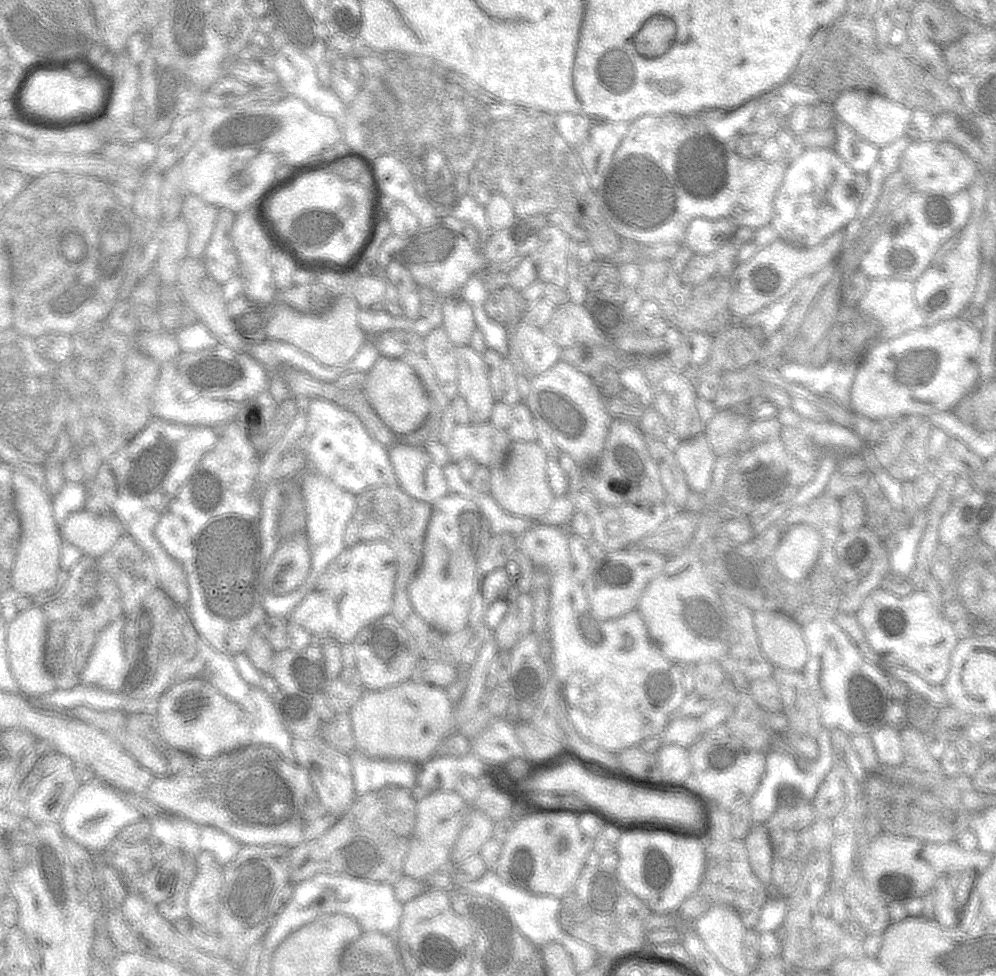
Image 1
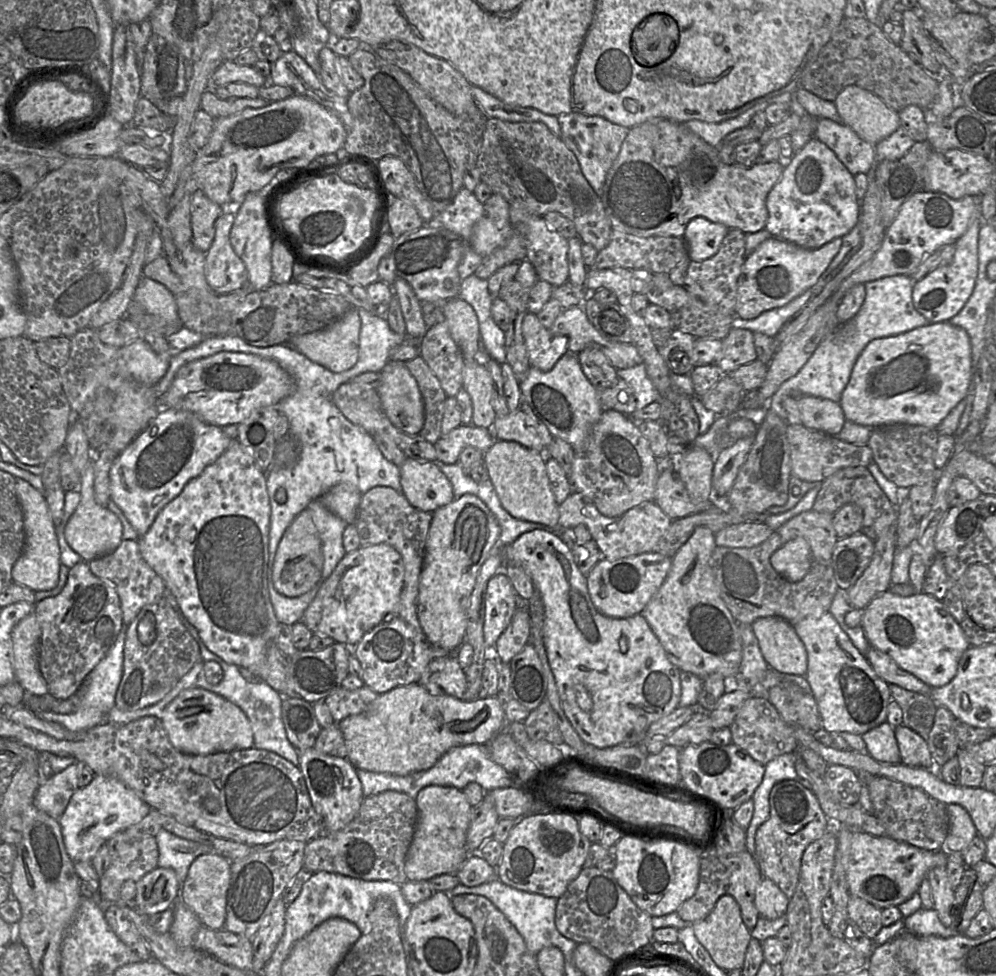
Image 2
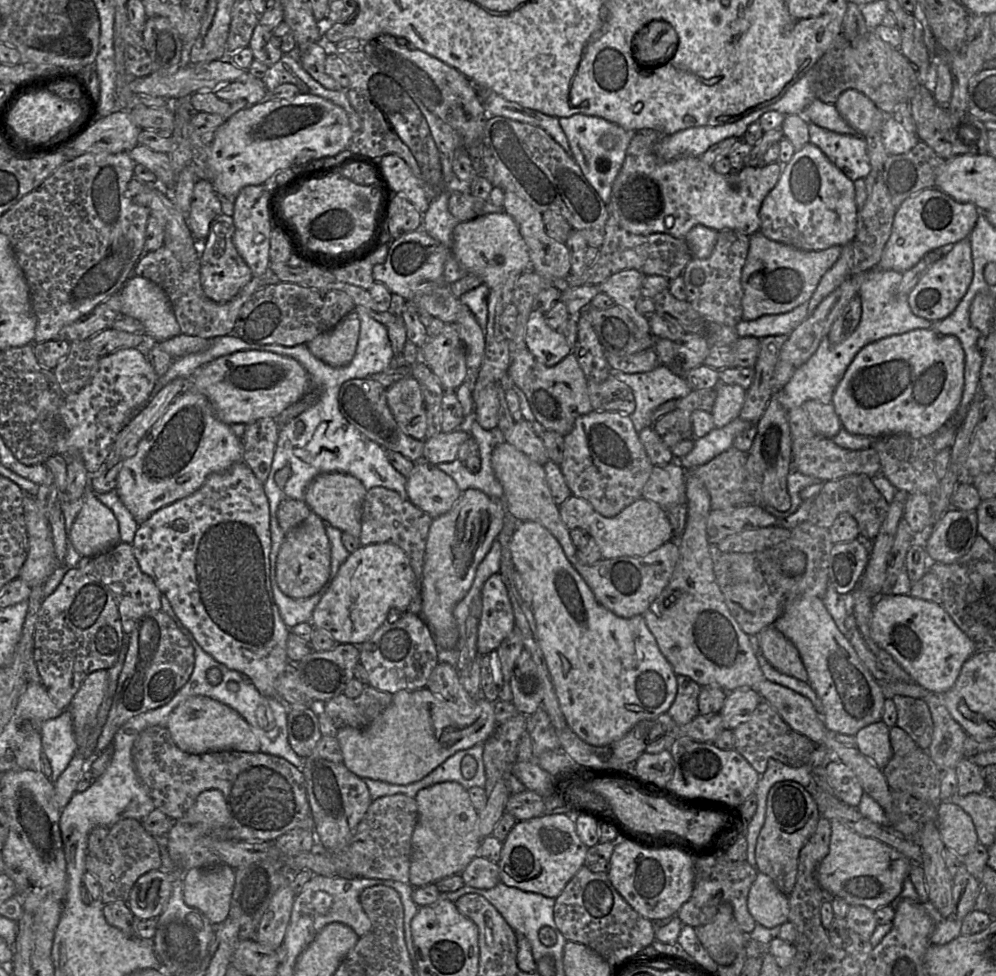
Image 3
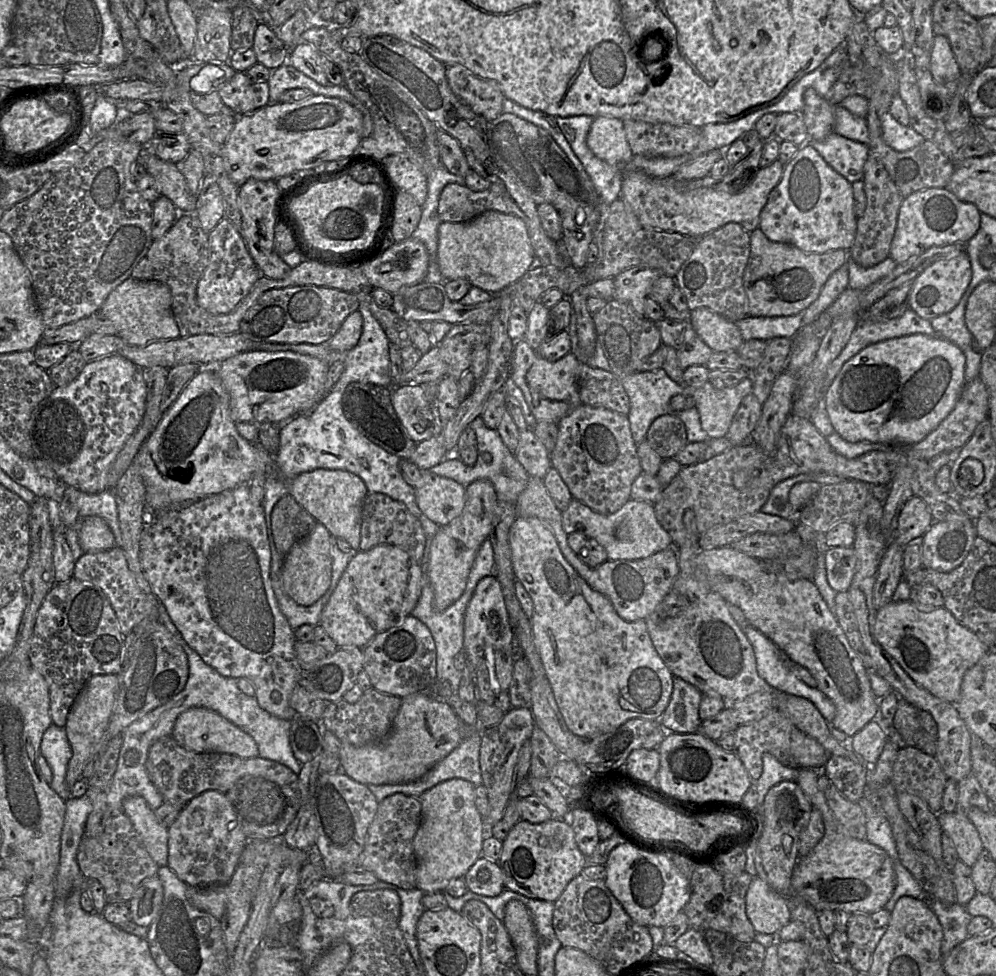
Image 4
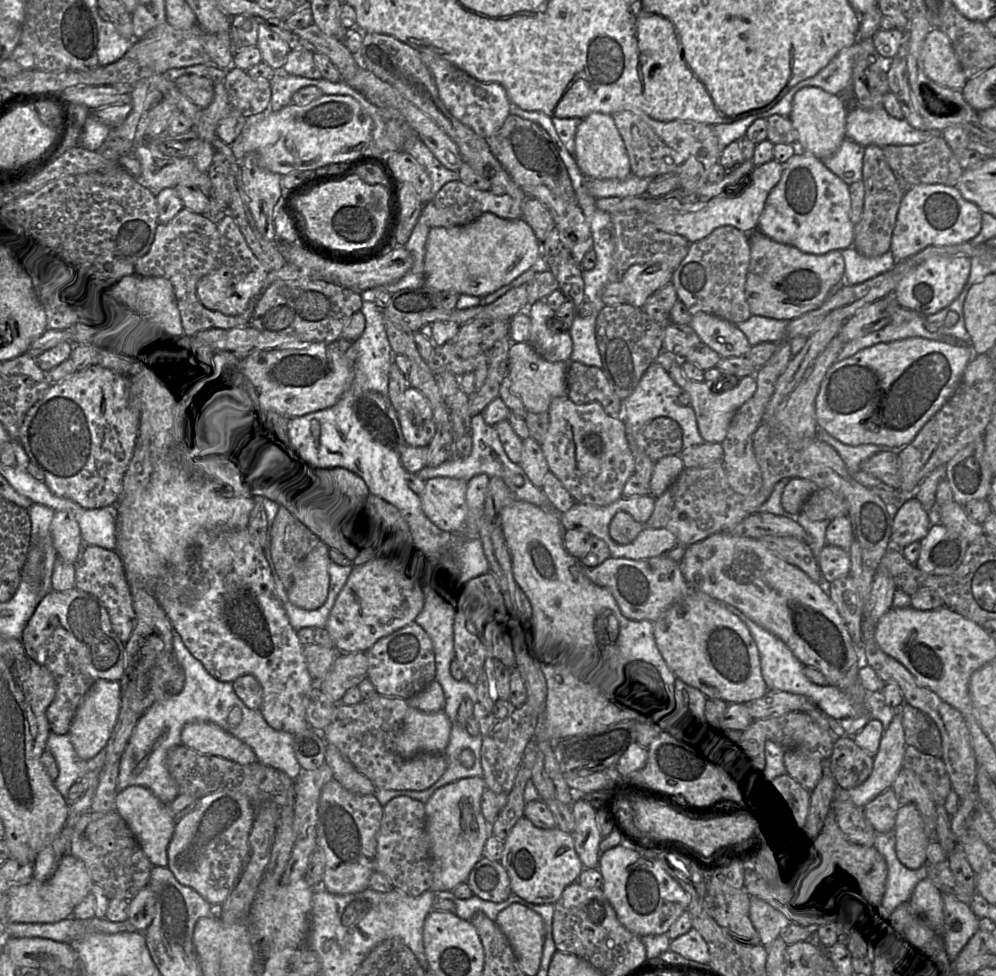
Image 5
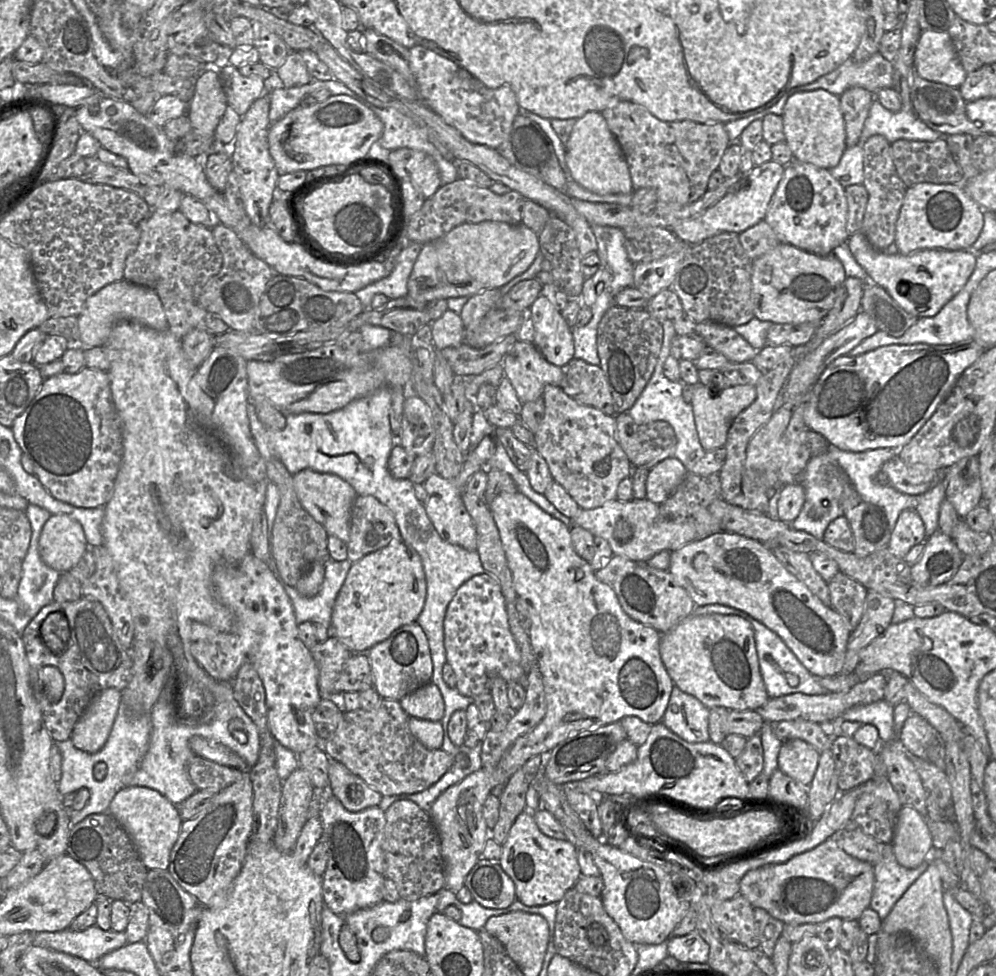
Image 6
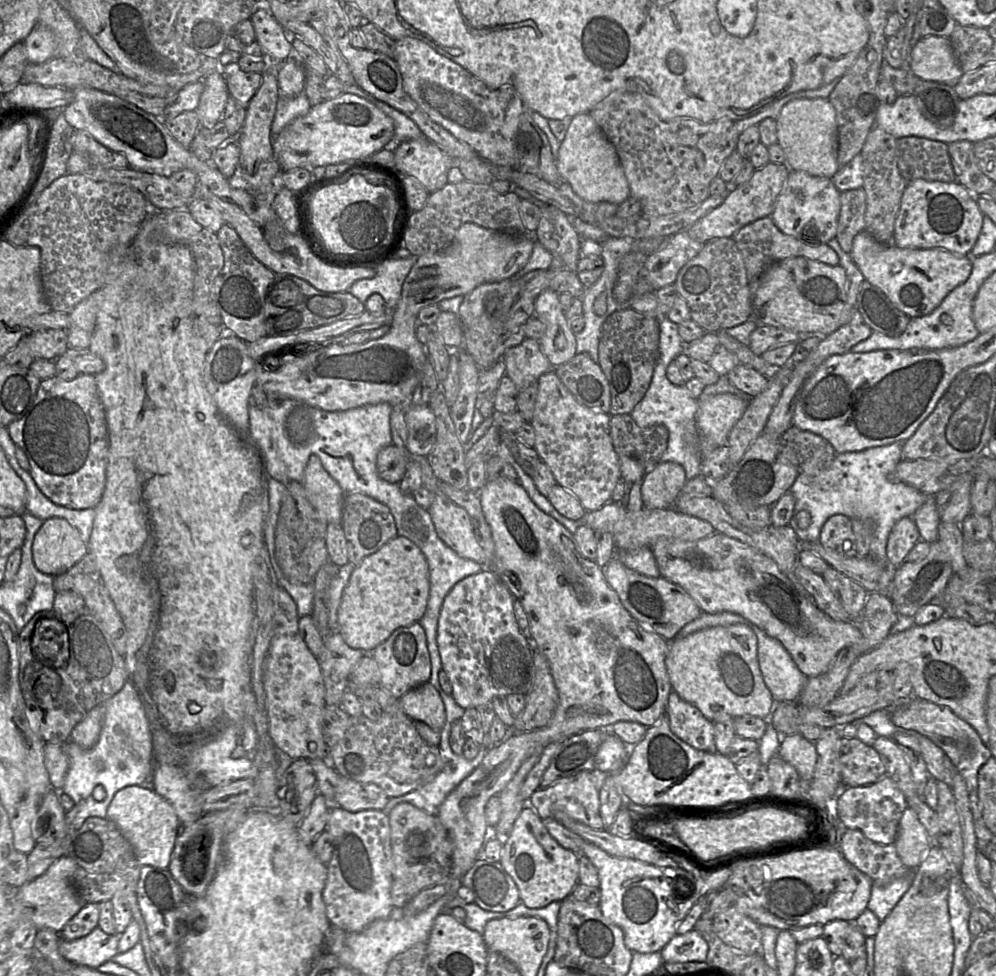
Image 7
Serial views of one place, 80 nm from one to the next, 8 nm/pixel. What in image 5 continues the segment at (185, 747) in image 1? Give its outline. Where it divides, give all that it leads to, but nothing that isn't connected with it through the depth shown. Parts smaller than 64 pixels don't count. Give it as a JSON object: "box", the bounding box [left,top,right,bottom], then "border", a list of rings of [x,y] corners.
{"box":[181,722,256,765],"border":[[[191,722],[181,732],[182,745],[199,753],[219,756],[242,765],[256,761],[249,745],[211,722]]]}

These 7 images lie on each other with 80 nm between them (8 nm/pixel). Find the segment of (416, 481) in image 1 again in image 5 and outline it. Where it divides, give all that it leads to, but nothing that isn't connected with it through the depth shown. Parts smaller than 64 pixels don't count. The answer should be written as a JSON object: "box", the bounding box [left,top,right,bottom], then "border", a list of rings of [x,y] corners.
{"box":[419,477,468,533],"border":[[[433,477],[425,481],[425,488],[419,495],[421,507],[428,519],[440,530],[457,533],[464,527],[468,515],[467,483],[450,477]]]}

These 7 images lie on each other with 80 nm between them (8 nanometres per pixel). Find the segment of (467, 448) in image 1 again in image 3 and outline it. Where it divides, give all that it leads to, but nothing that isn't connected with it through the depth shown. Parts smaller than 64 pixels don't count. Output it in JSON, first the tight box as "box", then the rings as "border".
{"box":[423,428,470,466],"border":[[[459,428],[451,433],[440,432],[424,441],[423,459],[435,466],[450,463],[457,459],[460,445],[470,437],[467,428]]]}

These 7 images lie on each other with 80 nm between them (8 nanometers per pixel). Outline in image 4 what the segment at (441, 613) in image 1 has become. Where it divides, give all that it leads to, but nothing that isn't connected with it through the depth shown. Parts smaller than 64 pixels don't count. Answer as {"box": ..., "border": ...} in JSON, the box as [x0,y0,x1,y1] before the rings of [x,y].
{"box":[426,480,497,611],"border":[[[476,480],[466,487],[465,505],[462,513],[440,529],[431,540],[426,563],[426,577],[433,592],[434,603],[443,611],[457,601],[464,593],[468,577],[481,545],[489,538],[497,494],[489,480]]]}

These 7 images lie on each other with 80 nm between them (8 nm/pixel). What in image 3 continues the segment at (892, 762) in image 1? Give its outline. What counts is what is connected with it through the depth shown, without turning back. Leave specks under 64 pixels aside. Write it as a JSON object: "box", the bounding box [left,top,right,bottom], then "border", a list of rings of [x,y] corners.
{"box":[854,720,894,769],"border":[[[880,720],[863,727],[854,735],[855,747],[881,769],[894,755],[889,738],[889,728]]]}

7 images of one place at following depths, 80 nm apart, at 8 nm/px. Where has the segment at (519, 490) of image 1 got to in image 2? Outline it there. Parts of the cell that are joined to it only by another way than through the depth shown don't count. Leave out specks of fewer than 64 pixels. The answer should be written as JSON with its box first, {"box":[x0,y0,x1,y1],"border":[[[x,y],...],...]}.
{"box":[483,440,559,530],"border":[[[496,440],[485,452],[483,462],[502,507],[513,517],[540,523],[553,530],[559,527],[559,504],[550,489],[546,455],[515,441]]]}

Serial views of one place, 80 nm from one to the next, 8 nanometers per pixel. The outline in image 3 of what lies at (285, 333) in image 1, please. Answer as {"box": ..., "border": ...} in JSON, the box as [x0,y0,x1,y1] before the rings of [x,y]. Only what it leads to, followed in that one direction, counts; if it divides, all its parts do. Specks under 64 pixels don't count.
{"box":[306,311,360,367],"border":[[[355,311],[345,316],[334,328],[324,332],[306,345],[324,363],[341,367],[348,365],[356,352],[360,320]]]}

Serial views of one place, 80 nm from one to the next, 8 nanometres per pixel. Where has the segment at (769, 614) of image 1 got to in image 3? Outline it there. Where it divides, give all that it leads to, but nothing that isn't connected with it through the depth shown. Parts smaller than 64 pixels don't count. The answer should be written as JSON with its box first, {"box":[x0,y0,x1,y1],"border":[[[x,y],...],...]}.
{"box":[757,625,808,682],"border":[[[773,625],[757,635],[759,649],[765,659],[779,672],[808,682],[808,674],[797,648]]]}

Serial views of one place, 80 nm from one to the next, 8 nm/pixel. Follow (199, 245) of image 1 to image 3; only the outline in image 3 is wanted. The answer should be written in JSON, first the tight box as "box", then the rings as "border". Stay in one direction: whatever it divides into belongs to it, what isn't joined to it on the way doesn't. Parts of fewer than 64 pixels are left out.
{"box":[186,180,222,242],"border":[[[197,180],[186,215],[187,225],[197,242],[207,238],[212,221],[222,213],[222,199],[210,181]]]}

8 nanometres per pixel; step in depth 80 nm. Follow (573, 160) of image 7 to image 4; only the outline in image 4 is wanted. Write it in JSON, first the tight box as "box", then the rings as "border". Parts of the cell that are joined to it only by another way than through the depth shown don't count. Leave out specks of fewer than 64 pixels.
{"box":[586,117,633,164],"border":[[[594,117],[586,143],[596,157],[609,164],[628,163],[633,157],[623,121],[615,117]]]}

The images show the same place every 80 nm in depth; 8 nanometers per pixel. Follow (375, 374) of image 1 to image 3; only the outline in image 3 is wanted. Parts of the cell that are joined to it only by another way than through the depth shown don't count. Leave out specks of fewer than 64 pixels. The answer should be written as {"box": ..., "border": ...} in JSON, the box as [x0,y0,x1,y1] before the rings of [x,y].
{"box":[386,377,427,440],"border":[[[407,377],[394,383],[386,390],[387,404],[399,427],[417,440],[426,440],[427,417],[421,388],[416,379]]]}

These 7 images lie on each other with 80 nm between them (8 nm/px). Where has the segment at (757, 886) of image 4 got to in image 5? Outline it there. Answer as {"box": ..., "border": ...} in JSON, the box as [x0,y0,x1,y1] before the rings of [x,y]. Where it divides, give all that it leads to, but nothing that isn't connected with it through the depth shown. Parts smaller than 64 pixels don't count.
{"box":[749,897,790,946],"border":[[[750,897],[749,917],[763,946],[769,946],[790,923],[780,911],[756,897]]]}

